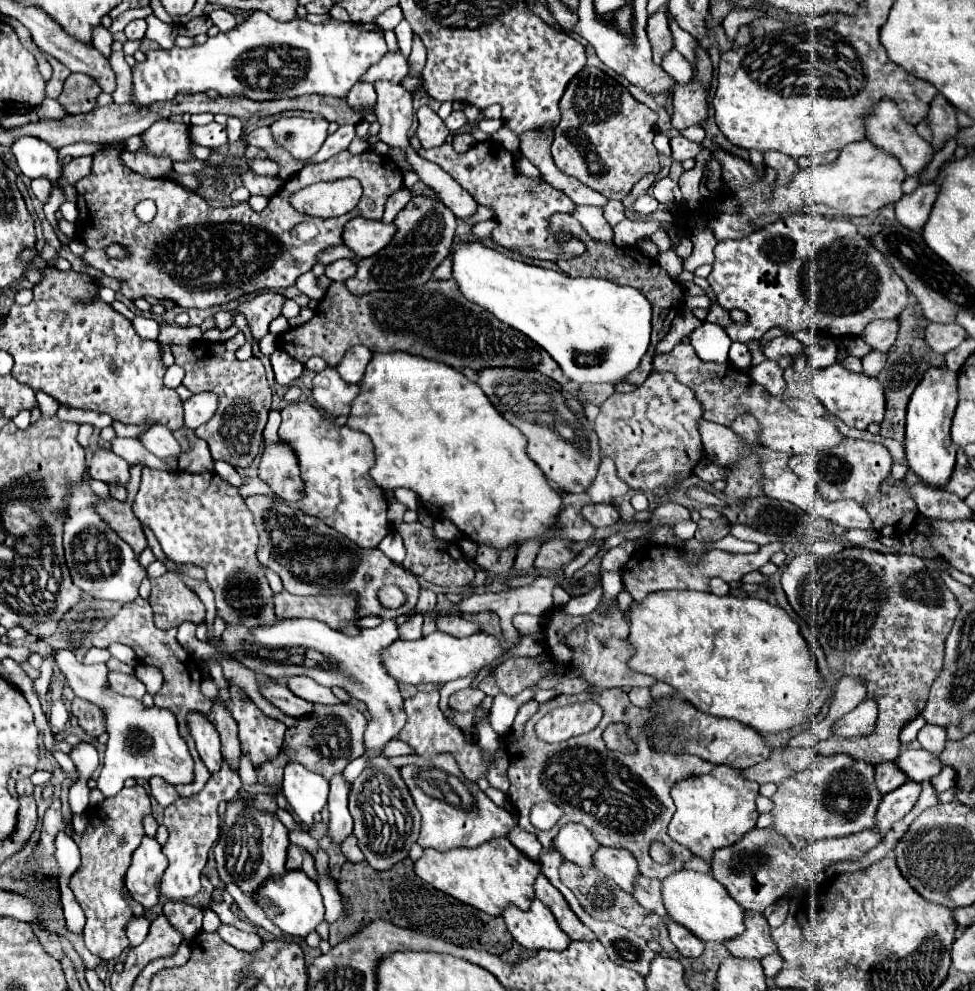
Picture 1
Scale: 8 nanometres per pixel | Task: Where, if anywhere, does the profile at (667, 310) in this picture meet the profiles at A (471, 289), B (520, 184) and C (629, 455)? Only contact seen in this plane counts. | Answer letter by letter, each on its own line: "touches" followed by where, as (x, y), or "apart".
A: touches (634, 288)
B: touches (574, 256)
C: touches (645, 380)

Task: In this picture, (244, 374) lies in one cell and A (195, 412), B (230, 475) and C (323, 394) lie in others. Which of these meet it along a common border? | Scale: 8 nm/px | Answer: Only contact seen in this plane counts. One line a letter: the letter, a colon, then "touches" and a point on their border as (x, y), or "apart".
A: touches (216, 407)
B: touches (227, 462)
C: apart

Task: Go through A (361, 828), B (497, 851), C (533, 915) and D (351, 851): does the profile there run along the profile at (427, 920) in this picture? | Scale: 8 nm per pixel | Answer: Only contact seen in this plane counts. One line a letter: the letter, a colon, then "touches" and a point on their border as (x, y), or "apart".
A: touches (381, 870)
B: touches (452, 896)
C: touches (506, 927)
D: touches (355, 862)

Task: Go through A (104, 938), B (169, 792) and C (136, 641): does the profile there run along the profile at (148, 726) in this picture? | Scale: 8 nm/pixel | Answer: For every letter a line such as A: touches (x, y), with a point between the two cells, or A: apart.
A: touches (115, 794)
B: touches (163, 779)
C: touches (177, 728)

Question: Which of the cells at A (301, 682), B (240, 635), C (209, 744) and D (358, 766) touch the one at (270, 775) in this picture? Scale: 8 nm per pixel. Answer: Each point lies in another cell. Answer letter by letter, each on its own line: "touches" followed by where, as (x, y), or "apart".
A: touches (325, 705)
B: touches (363, 738)
C: apart
D: touches (352, 759)

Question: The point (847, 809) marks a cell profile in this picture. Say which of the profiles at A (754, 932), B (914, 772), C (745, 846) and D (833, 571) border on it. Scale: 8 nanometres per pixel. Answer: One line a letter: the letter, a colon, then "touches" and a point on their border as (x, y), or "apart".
A: apart
B: apart
C: touches (828, 837)
D: touches (855, 758)

